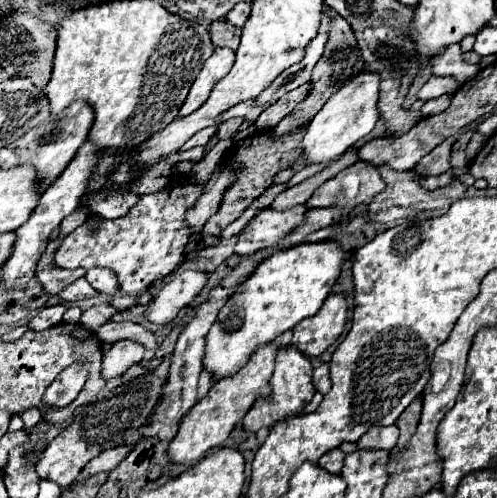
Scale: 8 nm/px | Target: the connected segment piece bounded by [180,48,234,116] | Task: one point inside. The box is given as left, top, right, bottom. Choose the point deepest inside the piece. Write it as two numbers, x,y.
218,65

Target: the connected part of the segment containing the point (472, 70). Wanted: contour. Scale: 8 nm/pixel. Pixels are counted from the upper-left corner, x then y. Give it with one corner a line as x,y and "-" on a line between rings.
452,44
452,46
444,48
444,52
440,52
440,54
436,54
432,58
432,74
434,76
444,76
444,74
448,76
448,74
452,74
460,84
470,80
470,78
474,78
478,74
478,70
480,70
480,66
466,64
462,60
460,44

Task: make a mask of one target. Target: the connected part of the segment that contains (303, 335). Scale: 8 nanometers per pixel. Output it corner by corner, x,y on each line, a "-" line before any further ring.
330,294
324,306
310,318
304,318
294,326
292,344
306,356
320,356
330,344
338,340
346,326
348,304
344,294

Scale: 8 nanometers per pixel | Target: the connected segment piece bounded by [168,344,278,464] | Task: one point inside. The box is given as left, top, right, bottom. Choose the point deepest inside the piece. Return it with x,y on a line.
207,425

